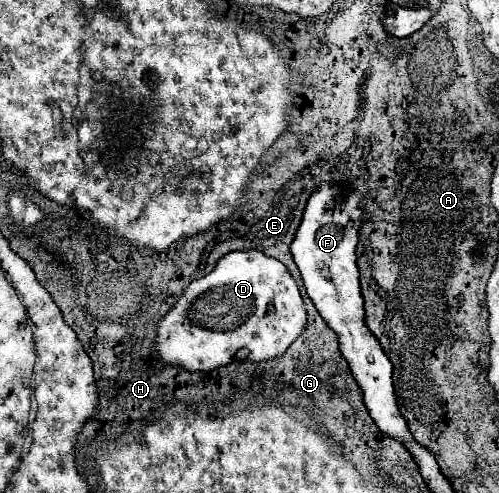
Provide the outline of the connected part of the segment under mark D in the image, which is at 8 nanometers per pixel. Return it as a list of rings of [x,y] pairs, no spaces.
[[[253,249],[231,251],[219,259],[217,267],[209,275],[193,281],[185,289],[177,305],[159,323],[155,347],[165,363],[181,365],[189,371],[213,371],[217,367],[227,365],[239,349],[249,351],[249,361],[267,361],[281,357],[287,347],[303,333],[305,323],[307,311],[303,307],[299,287],[281,261]]]

